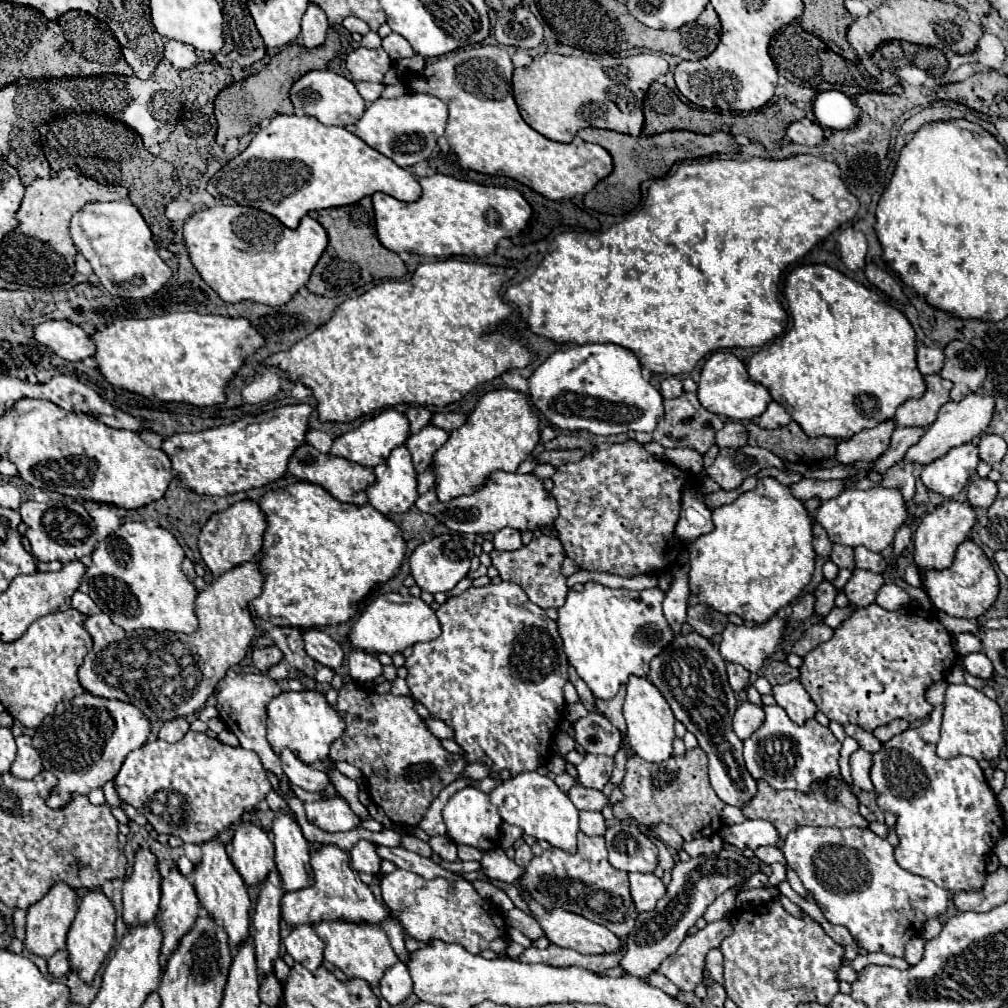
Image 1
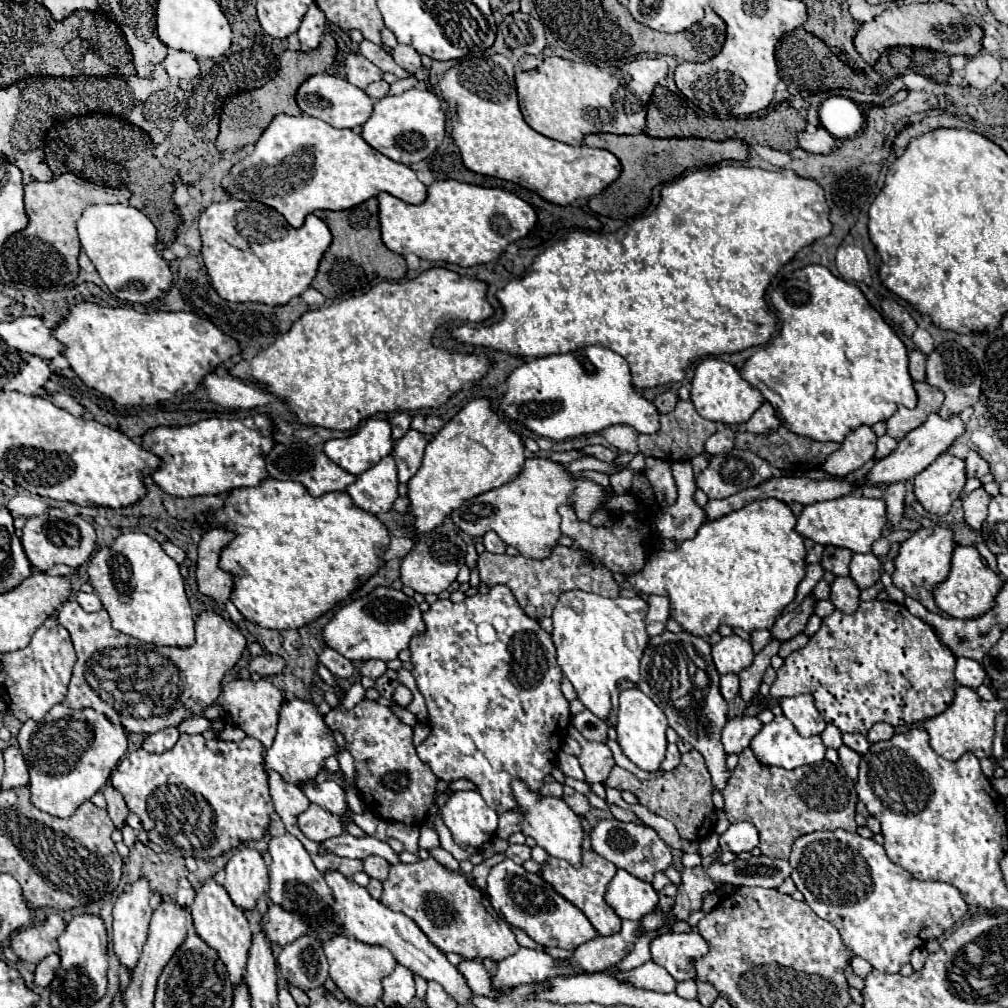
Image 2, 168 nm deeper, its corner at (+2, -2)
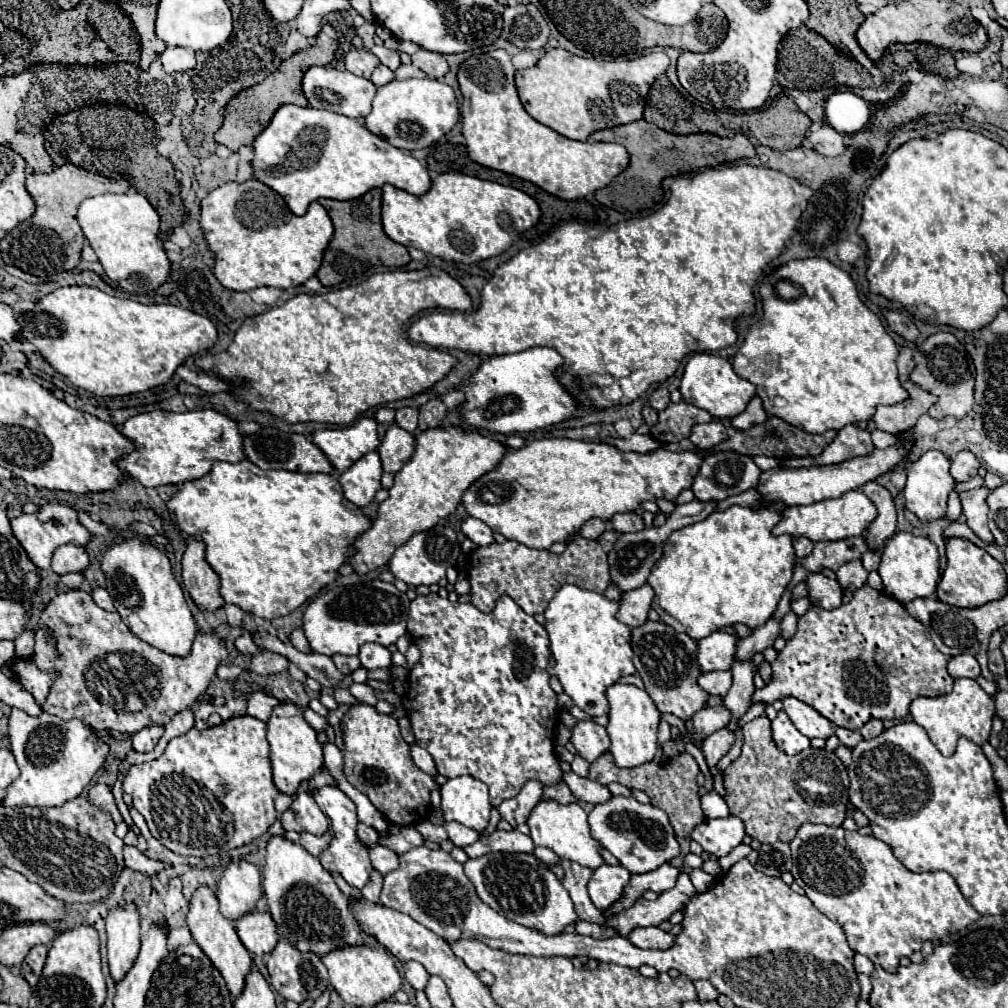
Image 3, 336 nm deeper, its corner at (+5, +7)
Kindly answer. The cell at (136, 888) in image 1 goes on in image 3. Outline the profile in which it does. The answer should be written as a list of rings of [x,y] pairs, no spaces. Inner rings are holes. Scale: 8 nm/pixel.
[[[134,905],[116,907],[106,917],[108,969],[118,983],[132,969],[140,951],[140,917]]]

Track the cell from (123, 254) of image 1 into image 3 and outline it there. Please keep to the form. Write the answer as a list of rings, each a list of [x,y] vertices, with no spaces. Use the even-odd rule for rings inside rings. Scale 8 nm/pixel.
[[[130,189],[124,195],[96,195],[78,207],[78,223],[96,251],[106,275],[128,293],[152,293],[170,275],[170,261],[158,239],[160,217],[144,195]]]

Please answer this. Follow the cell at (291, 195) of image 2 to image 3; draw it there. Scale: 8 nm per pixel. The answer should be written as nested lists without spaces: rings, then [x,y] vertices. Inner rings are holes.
[[[282,105],[270,125],[256,137],[252,165],[256,179],[280,193],[294,215],[304,215],[308,205],[322,197],[358,199],[386,183],[412,195],[424,195],[432,183],[428,169],[412,155],[370,133],[356,119],[298,105]]]

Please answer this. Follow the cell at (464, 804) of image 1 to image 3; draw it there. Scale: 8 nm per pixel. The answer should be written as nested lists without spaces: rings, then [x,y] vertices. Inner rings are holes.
[[[470,775],[452,777],[440,787],[440,795],[446,821],[458,821],[478,833],[486,829],[492,805],[482,781]]]

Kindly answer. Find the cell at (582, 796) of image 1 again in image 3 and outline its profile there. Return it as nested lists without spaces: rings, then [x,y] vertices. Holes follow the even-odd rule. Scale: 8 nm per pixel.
[[[562,781],[562,783],[558,783],[558,785],[544,787],[544,795],[542,795],[542,799],[554,799],[554,801],[566,805],[566,803],[572,803],[572,801],[574,801],[574,795],[570,793],[568,785]]]

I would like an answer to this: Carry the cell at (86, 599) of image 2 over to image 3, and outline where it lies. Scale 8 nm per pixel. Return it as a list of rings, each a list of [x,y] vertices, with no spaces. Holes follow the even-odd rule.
[[[96,587],[96,589],[92,591],[92,599],[94,599],[94,603],[96,603],[98,607],[102,607],[102,609],[106,609],[106,611],[116,611],[110,593],[108,593],[106,589],[102,589],[102,587]]]

